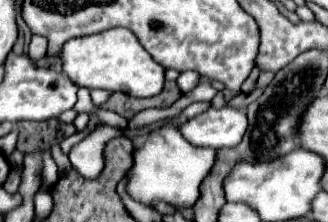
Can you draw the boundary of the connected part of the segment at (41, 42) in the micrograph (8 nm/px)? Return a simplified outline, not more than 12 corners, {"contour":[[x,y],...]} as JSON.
{"contour":[[32,36],[28,54],[32,62],[46,56],[48,40]]}

